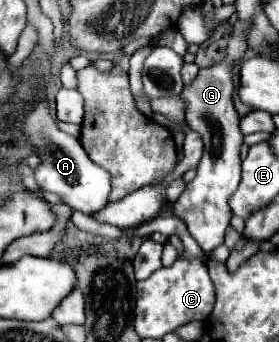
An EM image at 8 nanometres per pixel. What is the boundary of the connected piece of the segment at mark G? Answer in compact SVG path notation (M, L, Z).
M242 22L234 24L232 38L228 42L228 58L220 66L210 66L198 72L196 80L182 90L182 98L186 100L186 122L192 130L196 130L202 140L204 148L210 150L210 156L202 156L198 164L196 178L186 186L182 196L174 204L174 214L188 226L188 232L194 236L198 246L204 252L214 250L224 242L224 230L230 224L230 206L228 198L238 188L240 182L240 146L242 146L242 134L238 130L238 114L234 110L232 92L232 64L240 60L246 52L246 38L244 38L246 26Z

